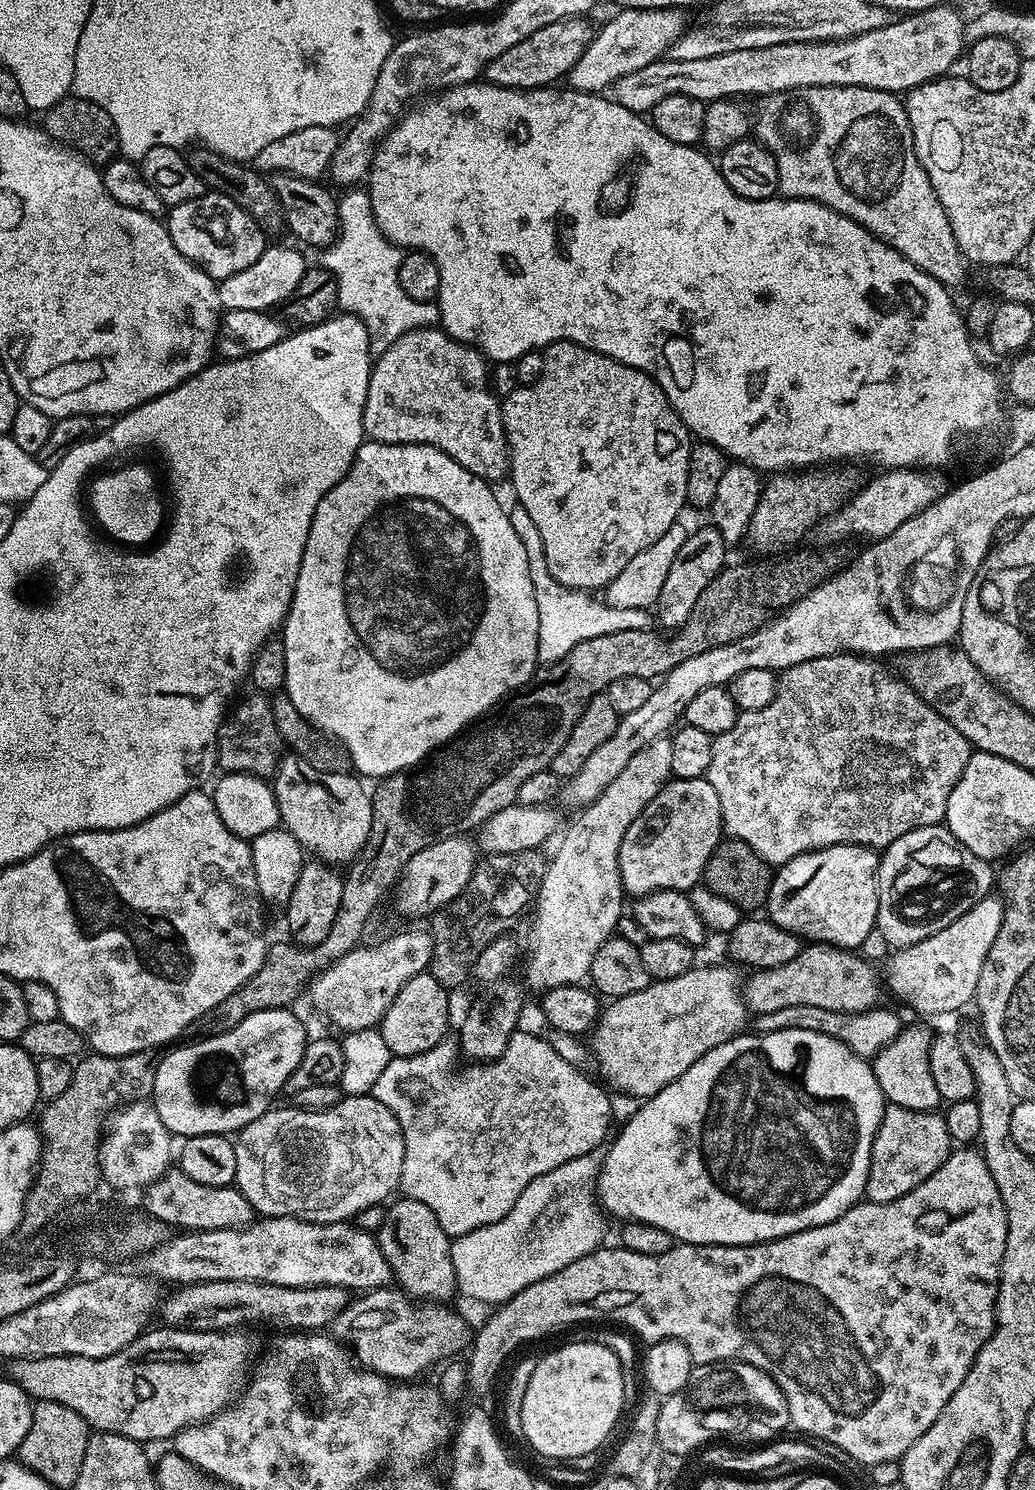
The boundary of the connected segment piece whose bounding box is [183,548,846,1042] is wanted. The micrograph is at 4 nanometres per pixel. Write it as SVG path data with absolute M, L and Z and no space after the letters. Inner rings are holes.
M824 548L821 552L800 552L797 556L788 556L785 560L774 561L773 564L736 564L733 568L731 568L731 566L725 566L717 576L713 578L712 584L706 586L702 596L698 598L695 613L688 617L688 620L685 621L678 630L673 631L671 634L666 634L670 636L659 636L659 634L656 633L656 630L653 630L652 628L643 628L642 630L618 630L614 634L602 634L598 638L586 638L586 642L578 642L578 646L574 646L574 650L570 650L570 654L566 654L566 658L562 658L553 664L537 667L530 679L528 679L526 687L515 693L514 699L516 699L516 701L505 710L504 716L496 716L497 714L485 715L483 718L475 721L471 726L465 728L460 735L449 740L447 744L437 748L431 756L417 764L416 767L406 768L402 772L395 772L394 774L383 777L383 779L377 783L380 785L377 786L376 792L374 788L374 791L371 793L372 825L370 826L368 841L364 843L364 848L360 851L360 855L357 856L355 860L351 861L350 867L347 869L347 871L349 870L348 876L346 872L346 875L343 877L344 885L342 886L342 902L340 903L338 914L334 918L334 926L330 926L330 934L326 934L326 938L322 942L315 944L312 948L301 948L291 942L285 942L285 944L275 944L275 942L269 943L268 952L264 955L262 966L258 966L256 973L254 973L242 987L238 990L234 990L234 994L230 994L230 998L222 998L222 1002L218 1002L216 1011L208 1013L203 1020L196 1020L190 1026L186 1026L183 1039L188 1042L195 1042L216 1034L226 1034L230 1030L234 1030L234 1026L238 1026L250 1014L258 1014L262 1010L274 1010L275 1008L288 1008L289 1006L292 1006L292 1003L299 998L300 991L302 991L303 988L305 991L321 972L325 972L325 970L334 962L338 962L338 958L350 954L356 949L361 941L363 941L360 939L363 938L364 931L367 930L368 923L371 922L372 915L376 912L376 907L383 902L384 895L386 895L387 892L389 895L389 893L393 891L393 888L400 877L400 872L406 866L406 862L410 862L410 858L414 858L414 854L418 854L418 850L426 850L426 846L437 844L439 840L445 840L451 836L468 834L468 831L470 831L471 828L472 831L479 829L480 825L487 822L491 816L498 814L498 810L506 810L506 806L516 803L518 786L522 786L522 782L526 782L526 778L530 778L530 774L538 774L539 772L551 769L554 754L558 754L558 750L562 750L566 738L570 738L570 730L574 730L578 718L582 718L582 714L586 710L590 698L607 693L608 687L615 679L626 678L628 675L636 675L638 678L652 682L657 678L662 678L670 670L674 670L674 666L678 666L678 662L686 662L686 658L694 658L694 654L706 654L706 650L710 650L714 646L729 644L738 638L749 636L751 632L757 632L761 626L767 624L772 617L780 615L781 612L791 607L792 604L798 603L806 594L810 594L813 588L817 588L820 584L823 584L828 577L836 575L837 572L845 567L845 564L846 559L844 560L844 552L842 549Z

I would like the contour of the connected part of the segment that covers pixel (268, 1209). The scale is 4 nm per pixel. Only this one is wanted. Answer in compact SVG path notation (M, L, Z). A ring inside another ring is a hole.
M345 1095L334 1106L323 1108L317 1112L308 1112L304 1108L289 1106L279 1108L273 1106L260 1115L257 1120L250 1122L239 1132L235 1133L234 1143L236 1145L236 1178L235 1187L239 1188L250 1206L261 1217L265 1216L293 1216L306 1222L315 1224L342 1224L354 1218L359 1212L372 1210L375 1204L380 1204L393 1191L400 1186L400 1175L402 1174L402 1158L404 1157L404 1139L402 1138L402 1126L398 1126L398 1118L382 1102L378 1102L372 1095L347 1096Z

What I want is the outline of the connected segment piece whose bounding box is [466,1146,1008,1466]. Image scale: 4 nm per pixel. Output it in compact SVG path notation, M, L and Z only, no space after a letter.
M960 1146L949 1156L948 1161L926 1182L914 1186L902 1198L894 1202L857 1202L843 1212L834 1222L807 1228L777 1240L763 1244L682 1244L673 1243L670 1250L662 1254L638 1254L623 1246L595 1248L590 1254L570 1262L563 1270L549 1278L542 1278L534 1285L524 1287L514 1298L499 1305L494 1313L475 1331L470 1358L467 1357L468 1386L473 1393L484 1392L496 1380L506 1358L520 1345L538 1340L558 1328L570 1324L580 1324L583 1320L613 1320L625 1324L632 1332L637 1332L644 1342L657 1340L677 1340L690 1350L693 1365L740 1361L749 1363L772 1376L774 1382L785 1395L789 1404L791 1427L797 1428L808 1438L825 1440L840 1452L845 1452L852 1460L871 1466L876 1463L899 1461L901 1456L934 1426L938 1414L954 1398L954 1390L966 1382L966 1374L974 1366L982 1346L992 1337L996 1329L996 1299L1000 1289L1000 1267L1002 1254L1006 1250L1006 1206L1000 1197L998 1186L986 1166L983 1155L975 1147Z

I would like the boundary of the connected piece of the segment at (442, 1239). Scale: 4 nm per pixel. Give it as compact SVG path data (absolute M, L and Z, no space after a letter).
M400 1198L400 1201L389 1210L380 1224L380 1232L375 1233L376 1240L380 1243L382 1254L386 1262L390 1262L394 1273L394 1280L403 1291L413 1298L427 1298L432 1302L448 1302L453 1295L457 1295L456 1275L454 1262L450 1255L450 1238L438 1226L438 1218L430 1211L430 1206L422 1206L422 1202Z

